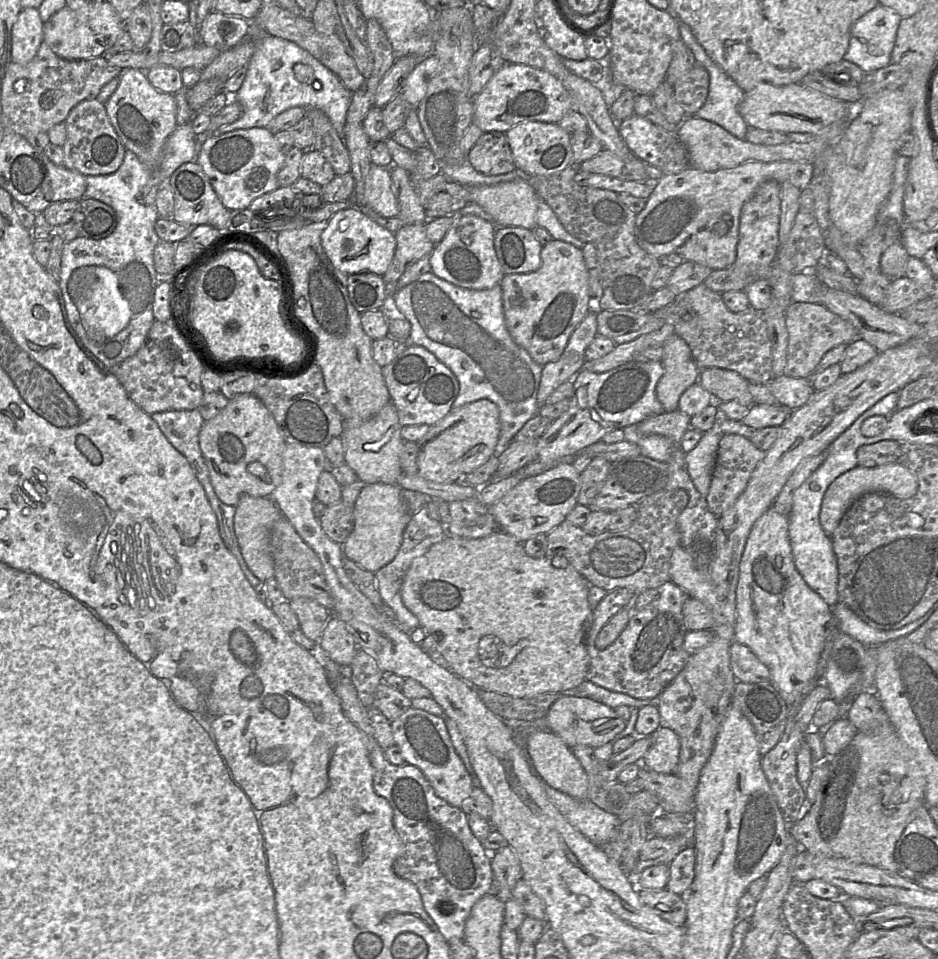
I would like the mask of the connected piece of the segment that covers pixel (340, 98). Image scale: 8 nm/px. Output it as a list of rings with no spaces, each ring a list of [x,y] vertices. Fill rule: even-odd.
[[[262,34],[256,41],[255,52],[247,64],[245,79],[236,94],[230,95],[241,104],[243,113],[239,119],[221,126],[212,134],[224,134],[236,129],[266,128],[281,112],[294,106],[301,106],[324,112],[344,139],[346,115],[352,93],[339,78],[308,51],[292,41],[269,34]],[[296,64],[309,65],[312,69],[310,78],[296,75]]]

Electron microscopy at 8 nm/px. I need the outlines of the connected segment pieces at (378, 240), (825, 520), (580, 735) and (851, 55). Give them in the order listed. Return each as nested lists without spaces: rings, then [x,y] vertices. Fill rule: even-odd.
[[[355,206],[337,211],[321,234],[322,248],[339,271],[349,274],[370,272],[383,276],[390,266],[395,249],[395,233],[377,224],[367,213]]]
[[[884,464],[873,468],[857,466],[840,475],[828,487],[821,505],[820,524],[824,532],[831,537],[846,511],[861,495],[871,491],[881,491],[900,499],[908,499],[916,494],[917,489],[916,475],[903,465]]]
[[[564,695],[555,701],[546,715],[547,730],[558,735],[571,749],[586,745],[593,749],[613,743],[625,729],[627,722],[619,717],[615,709],[589,697]]]
[[[878,4],[856,20],[844,60],[858,65],[864,73],[891,64],[891,54],[902,17],[892,8]]]

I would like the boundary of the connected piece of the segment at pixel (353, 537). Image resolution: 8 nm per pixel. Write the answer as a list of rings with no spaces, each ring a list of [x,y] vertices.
[[[365,484],[354,503],[354,527],[342,544],[344,556],[370,572],[390,563],[397,555],[403,533],[413,514],[408,512],[397,484]]]

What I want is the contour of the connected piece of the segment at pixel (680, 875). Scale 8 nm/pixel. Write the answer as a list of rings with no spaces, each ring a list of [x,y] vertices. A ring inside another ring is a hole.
[[[689,845],[670,863],[667,889],[679,896],[685,894],[695,878],[696,851]]]

